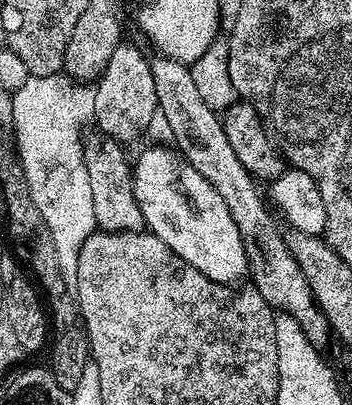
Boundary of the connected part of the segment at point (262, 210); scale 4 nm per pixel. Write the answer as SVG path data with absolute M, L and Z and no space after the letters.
M163 55L157 58L157 61L151 62L157 109L167 116L173 132L172 141L180 156L188 160L190 167L194 167L194 171L198 171L198 175L202 175L202 179L206 179L206 183L218 191L218 195L222 195L222 203L226 203L226 211L230 211L230 219L234 219L234 227L238 227L238 235L242 235L251 284L273 310L289 313L295 319L311 345L324 347L330 338L328 321L320 306L312 299L306 275L302 275L290 251L287 236L283 232L280 234L276 226L277 218L266 204L265 194L264 197L260 194L261 186L250 175L250 171L242 167L238 155L234 155L234 147L230 147L230 139L226 139L221 114L208 107L201 98L187 64Z

